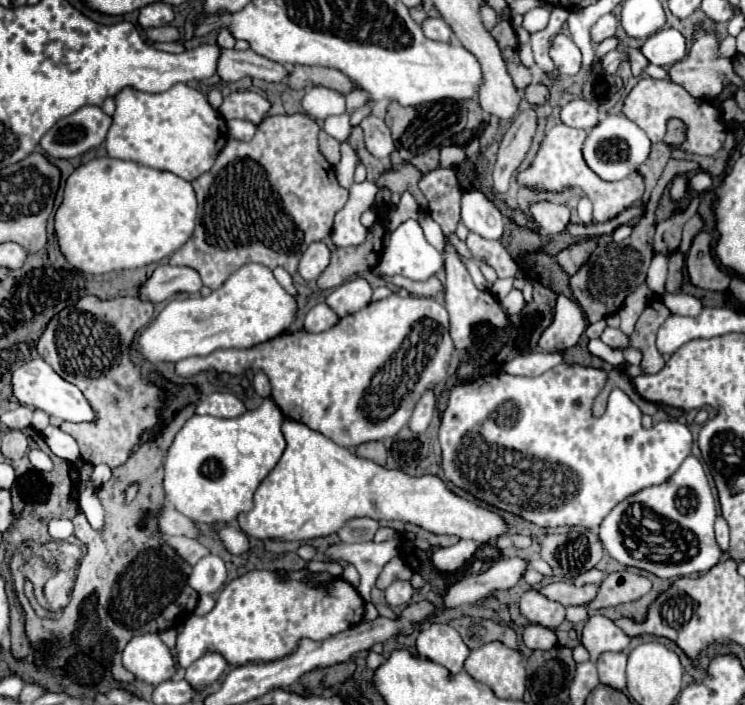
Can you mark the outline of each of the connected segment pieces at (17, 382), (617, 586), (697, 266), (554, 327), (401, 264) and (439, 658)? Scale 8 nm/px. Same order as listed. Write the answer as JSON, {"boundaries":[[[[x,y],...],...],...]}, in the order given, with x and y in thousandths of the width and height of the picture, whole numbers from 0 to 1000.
{"boundaries":[[[[56,506],[35,512],[30,521],[24,521],[13,535],[13,546],[16,546],[16,563],[40,580],[56,580],[81,597],[107,600],[126,594],[126,583],[121,580],[110,555],[105,555],[105,549],[99,549],[97,543],[89,543]]],[[[835,807],[827,813],[816,813],[813,821],[808,824],[803,844],[797,852],[787,855],[787,864],[811,864],[811,861],[824,861],[832,855],[843,855],[851,850],[859,850],[872,838],[875,827],[870,818],[859,813],[848,813],[846,807]]],[[[937,330],[921,362],[921,384],[932,407],[948,413],[974,413],[977,410],[977,384],[972,384],[956,362],[956,336],[950,330]]],[[[749,418],[744,435],[744,452],[738,464],[728,472],[722,489],[730,498],[754,498],[776,487],[787,467],[787,452],[773,427],[760,418]]],[[[548,311],[521,333],[507,384],[518,390],[542,390],[553,399],[572,399],[596,376],[593,362],[572,342],[561,313]]],[[[596,884],[572,887],[561,906],[558,921],[569,935],[577,935],[588,943],[596,943],[604,957],[612,957],[623,949],[623,938],[631,929],[631,921],[615,901],[615,895]]]]}

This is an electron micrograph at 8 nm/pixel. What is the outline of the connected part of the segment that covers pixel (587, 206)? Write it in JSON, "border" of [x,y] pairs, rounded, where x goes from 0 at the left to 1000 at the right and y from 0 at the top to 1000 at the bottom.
{"border":[[[780,281],[773,294],[773,299],[776,301],[776,308],[779,308],[779,313],[784,316],[784,319],[789,319],[789,316],[795,316],[797,311],[795,311],[795,289],[789,281]]]}

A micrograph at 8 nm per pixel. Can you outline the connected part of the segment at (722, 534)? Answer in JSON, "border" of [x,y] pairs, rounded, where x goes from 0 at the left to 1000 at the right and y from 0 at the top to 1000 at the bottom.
{"border":[[[964,730],[964,736],[961,736],[961,767],[964,767],[964,773],[974,782],[979,779],[979,748],[977,742],[974,742],[974,736],[969,733],[969,730]]]}

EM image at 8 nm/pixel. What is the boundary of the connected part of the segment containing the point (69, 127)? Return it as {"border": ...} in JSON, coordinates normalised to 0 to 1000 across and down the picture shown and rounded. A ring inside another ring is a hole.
{"border":[[[115,149],[102,160],[81,169],[54,200],[54,209],[78,226],[97,226],[134,206],[145,189],[150,169],[126,149]]]}

